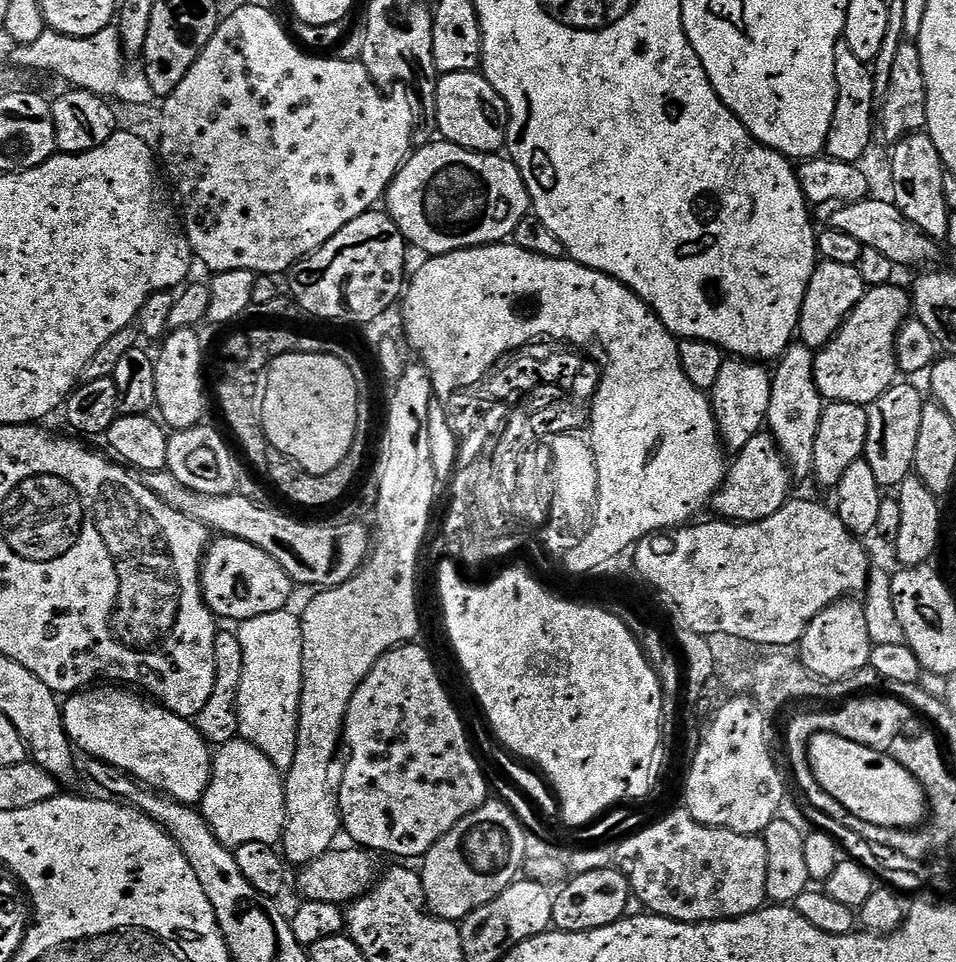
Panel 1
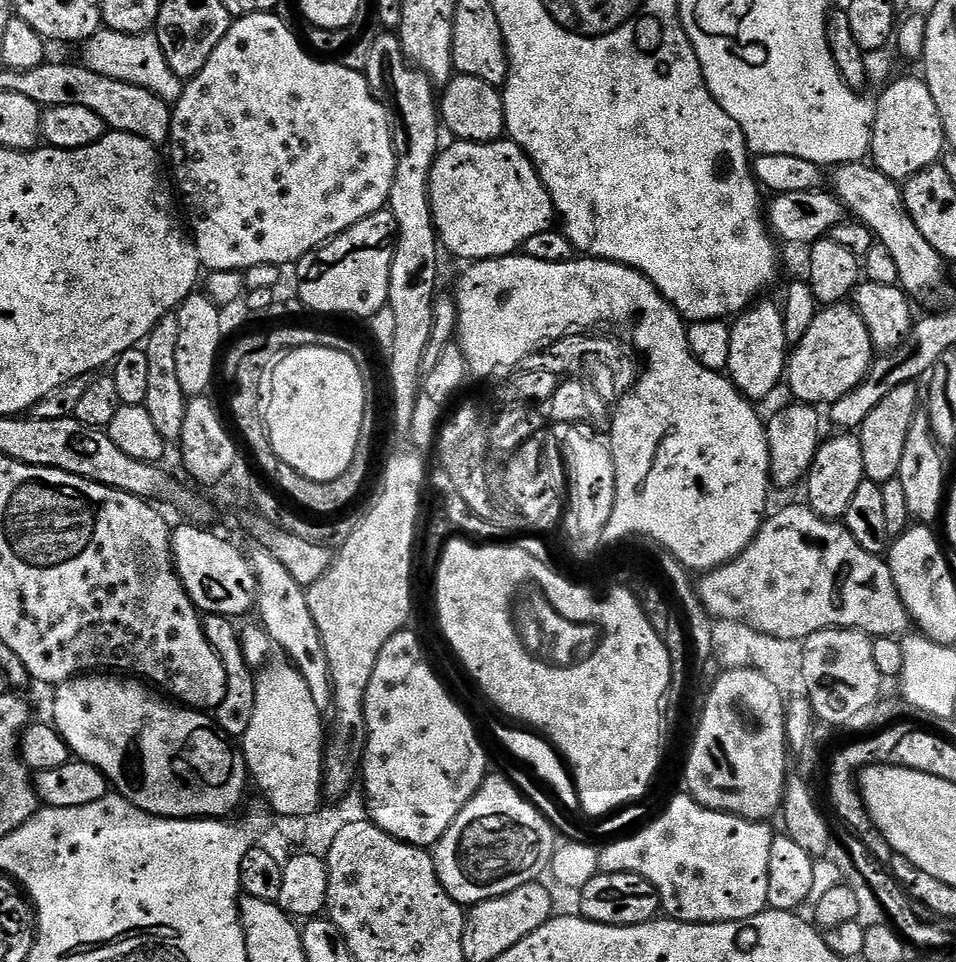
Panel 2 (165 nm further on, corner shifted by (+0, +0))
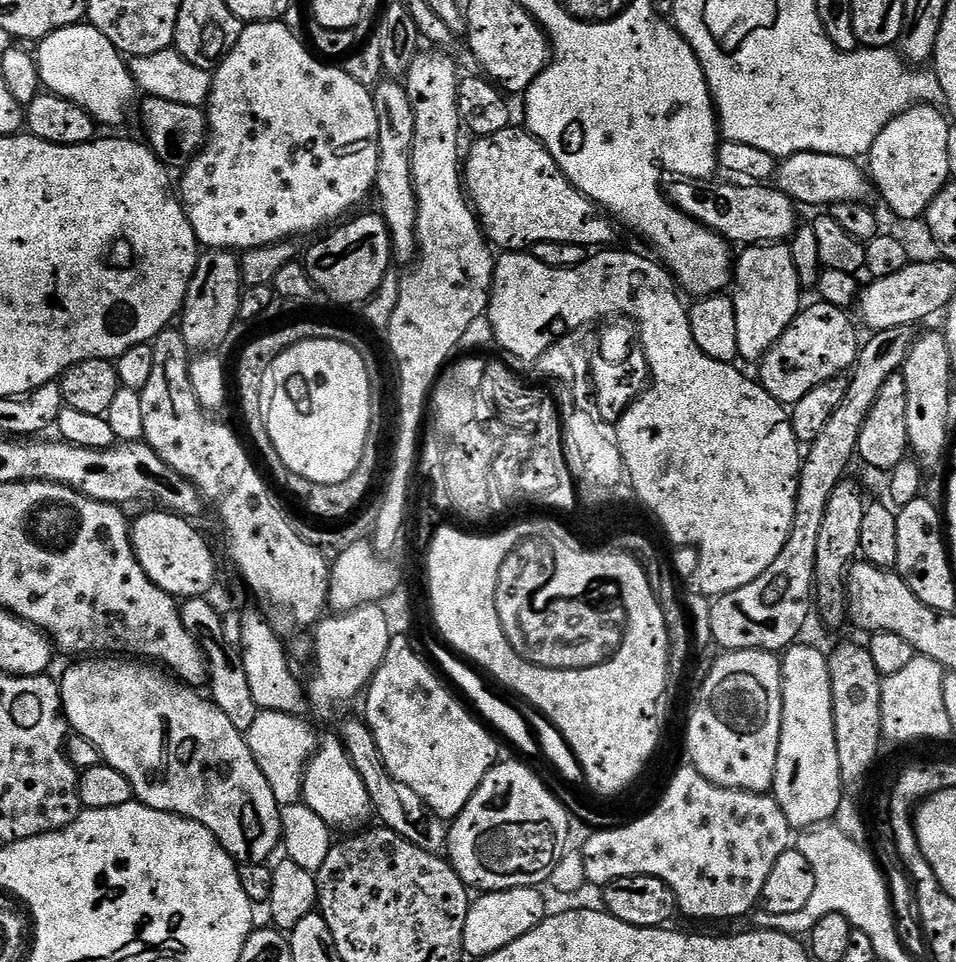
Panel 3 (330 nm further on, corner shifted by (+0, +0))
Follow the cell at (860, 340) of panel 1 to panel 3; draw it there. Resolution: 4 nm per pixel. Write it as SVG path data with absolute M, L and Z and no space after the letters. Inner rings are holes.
M815 303L809 308L807 305L796 315L786 334L774 342L772 349L758 364L758 383L778 403L785 406L794 405L806 398L814 386L843 377L855 365L856 357L860 354L862 340L856 337L857 325L854 320L852 325L849 313L838 306Z

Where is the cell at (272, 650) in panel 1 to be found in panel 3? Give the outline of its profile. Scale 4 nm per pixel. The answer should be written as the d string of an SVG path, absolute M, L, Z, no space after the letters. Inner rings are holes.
M257 711L254 726L246 733L250 754L258 762L258 770L270 784L274 798L280 805L301 803L303 794L303 776L308 760L317 749L318 737L312 733L307 719L288 716L286 713Z

